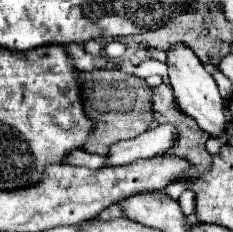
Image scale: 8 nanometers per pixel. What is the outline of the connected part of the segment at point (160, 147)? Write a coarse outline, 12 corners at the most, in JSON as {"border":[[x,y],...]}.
{"border":[[157,126],[109,148],[105,164],[121,166],[161,156],[177,130]]}

